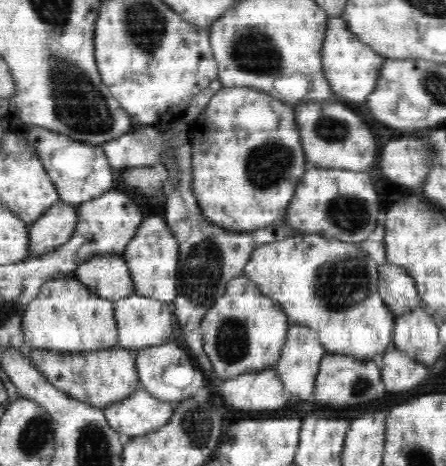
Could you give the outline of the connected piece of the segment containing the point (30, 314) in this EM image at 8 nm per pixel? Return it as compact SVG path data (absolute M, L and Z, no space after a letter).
M72 274L43 281L38 296L26 305L23 313L24 349L57 353L87 353L118 346L115 302L94 294Z

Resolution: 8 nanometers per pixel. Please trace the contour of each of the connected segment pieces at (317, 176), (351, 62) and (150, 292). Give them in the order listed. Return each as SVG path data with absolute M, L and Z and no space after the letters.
M309 167L302 176L282 219L292 225L295 234L321 234L358 244L374 232L379 212L378 196L366 171Z
M340 17L328 18L324 46L321 48L321 61L325 76L341 102L365 102L377 86L386 59L362 41L345 20Z
M157 215L146 217L122 253L133 277L134 293L173 303L177 295L178 252L178 242L166 220Z

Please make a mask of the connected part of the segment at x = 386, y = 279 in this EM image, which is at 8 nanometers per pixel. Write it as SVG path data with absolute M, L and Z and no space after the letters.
M386 262L379 266L378 290L394 318L420 307L417 284L401 265Z

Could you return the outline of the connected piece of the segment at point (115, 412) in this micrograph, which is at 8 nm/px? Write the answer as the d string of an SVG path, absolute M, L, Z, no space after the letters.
M140 387L128 398L106 405L104 413L110 428L129 439L164 427L175 408L172 402L158 400Z

